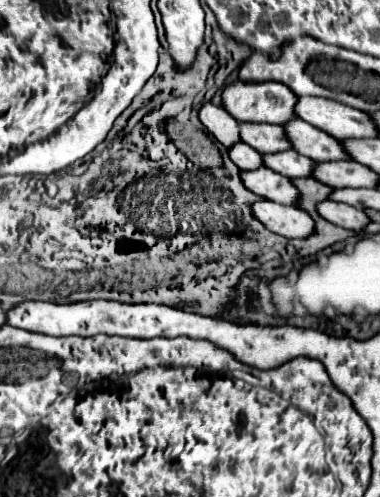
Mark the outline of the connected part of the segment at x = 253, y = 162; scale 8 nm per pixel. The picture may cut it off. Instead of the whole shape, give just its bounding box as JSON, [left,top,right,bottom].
[228,142,262,170]

